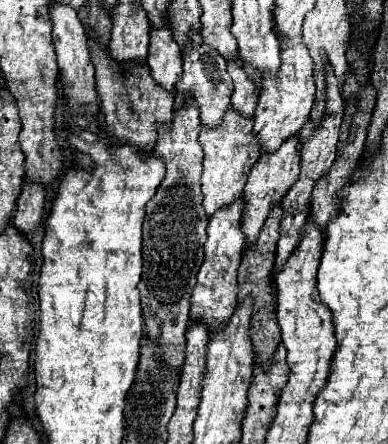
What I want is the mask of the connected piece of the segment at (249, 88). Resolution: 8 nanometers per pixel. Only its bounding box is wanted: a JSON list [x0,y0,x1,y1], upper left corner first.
[229,60,259,118]

